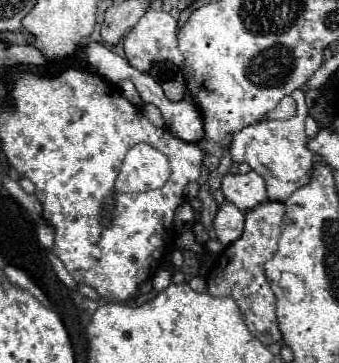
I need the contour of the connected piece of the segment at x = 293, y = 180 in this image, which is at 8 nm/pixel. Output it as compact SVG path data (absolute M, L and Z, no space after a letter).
M297 89L293 93L293 99L297 101L297 115L287 121L259 121L253 125L247 125L239 133L235 133L229 153L235 163L249 163L253 171L257 171L265 183L267 193L271 201L287 201L289 195L309 183L311 175L309 169L313 165L313 153L307 149L307 133L305 133L305 117L307 117L307 105L305 105L305 91Z

